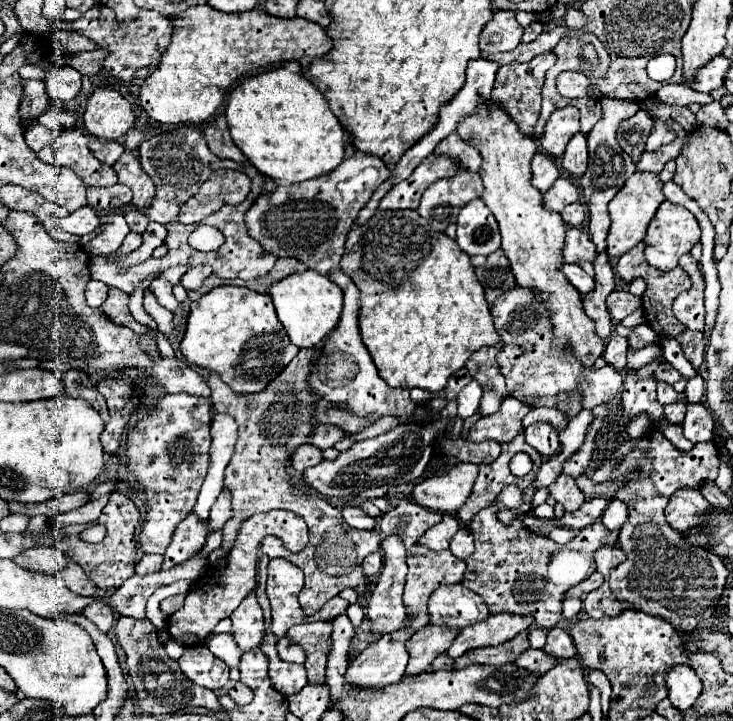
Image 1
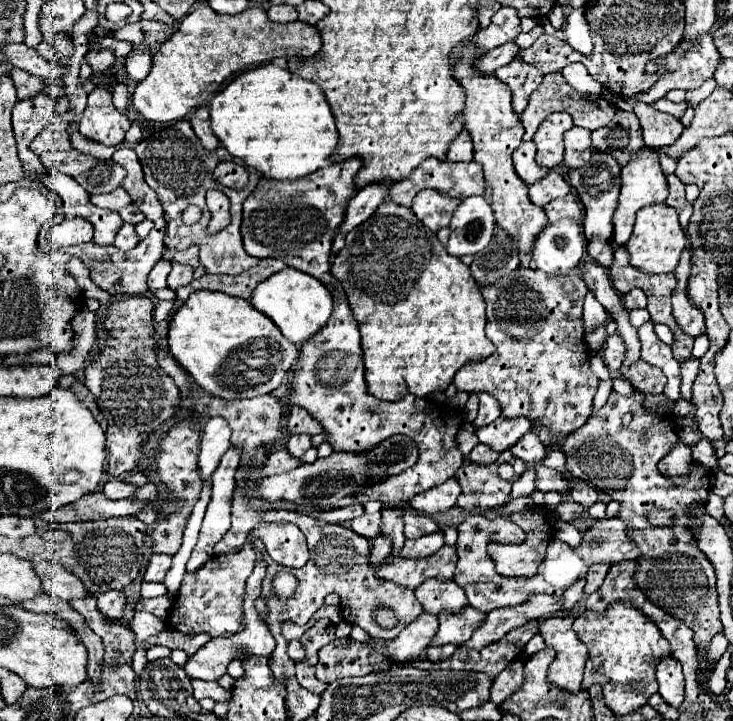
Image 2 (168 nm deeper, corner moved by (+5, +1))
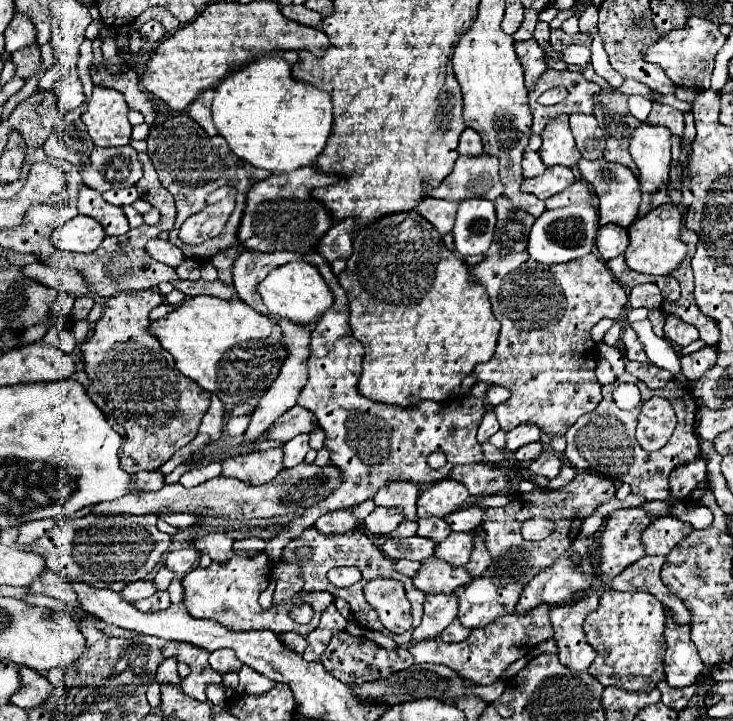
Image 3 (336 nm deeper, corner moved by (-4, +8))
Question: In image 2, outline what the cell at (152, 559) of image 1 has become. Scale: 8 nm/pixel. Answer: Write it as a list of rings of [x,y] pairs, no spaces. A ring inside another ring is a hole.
[[[152,555],[150,565],[146,569],[146,575],[144,575],[144,581],[162,583],[164,577],[166,577],[166,571],[170,569],[170,565],[172,565],[172,557],[170,555]]]

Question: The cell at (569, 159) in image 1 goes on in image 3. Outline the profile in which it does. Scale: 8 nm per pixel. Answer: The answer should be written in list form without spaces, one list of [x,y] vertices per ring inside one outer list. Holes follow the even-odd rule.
[[[571,114],[571,132],[575,136],[577,148],[583,158],[595,160],[603,158],[603,148],[605,148],[605,136],[603,130],[599,128],[597,118],[591,114]]]

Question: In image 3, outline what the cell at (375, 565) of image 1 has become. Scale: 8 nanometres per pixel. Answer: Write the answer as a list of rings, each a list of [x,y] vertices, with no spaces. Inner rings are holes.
[[[405,520],[405,522],[401,522],[389,536],[395,538],[395,540],[401,540],[401,538],[413,536],[415,532],[417,532],[417,522],[413,522],[413,520]]]

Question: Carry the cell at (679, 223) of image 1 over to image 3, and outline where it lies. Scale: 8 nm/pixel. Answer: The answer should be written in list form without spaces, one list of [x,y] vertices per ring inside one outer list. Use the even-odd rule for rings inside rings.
[[[665,204],[661,208],[657,206],[649,214],[633,222],[627,228],[629,240],[631,240],[629,248],[625,250],[627,266],[643,274],[671,274],[681,264],[687,252],[685,242],[681,240],[681,228],[683,228],[683,214],[673,204]]]

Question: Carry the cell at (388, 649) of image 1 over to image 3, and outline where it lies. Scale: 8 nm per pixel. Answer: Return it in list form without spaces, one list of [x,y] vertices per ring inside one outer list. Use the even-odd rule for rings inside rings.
[[[429,594],[423,604],[423,622],[413,630],[413,642],[437,638],[457,616],[457,598],[445,594]]]

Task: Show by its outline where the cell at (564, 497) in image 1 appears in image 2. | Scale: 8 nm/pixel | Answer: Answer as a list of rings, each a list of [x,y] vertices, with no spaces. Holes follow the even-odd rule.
[[[536,465],[536,489],[538,491],[558,491],[560,495],[568,495],[568,481],[562,477],[562,473],[546,467],[546,465]]]

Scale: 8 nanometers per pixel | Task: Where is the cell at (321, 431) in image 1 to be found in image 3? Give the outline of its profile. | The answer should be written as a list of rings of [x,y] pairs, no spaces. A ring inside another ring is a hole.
[[[299,434],[293,440],[285,442],[283,450],[285,450],[285,462],[283,462],[285,468],[291,468],[291,466],[303,462],[305,454],[309,450],[309,434]]]

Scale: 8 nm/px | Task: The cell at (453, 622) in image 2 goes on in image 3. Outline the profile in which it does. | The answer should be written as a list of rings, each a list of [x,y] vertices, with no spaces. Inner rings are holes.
[[[577,472],[575,478],[561,490],[539,488],[529,494],[519,494],[503,508],[489,508],[483,516],[483,528],[487,532],[485,546],[491,552],[493,562],[481,578],[475,578],[467,586],[457,588],[457,592],[455,592],[457,600],[459,600],[459,616],[457,618],[461,620],[461,624],[471,630],[485,628],[493,620],[513,612],[525,584],[535,574],[539,574],[541,570],[551,566],[561,554],[565,554],[581,530],[581,522],[593,514],[595,506],[609,502],[613,496],[615,496],[615,484],[611,478],[593,474],[593,472]],[[539,515],[554,521],[553,534],[539,542],[523,540],[523,536],[519,532],[521,524],[527,518],[535,518]],[[465,592],[471,592],[473,598],[467,596]]]

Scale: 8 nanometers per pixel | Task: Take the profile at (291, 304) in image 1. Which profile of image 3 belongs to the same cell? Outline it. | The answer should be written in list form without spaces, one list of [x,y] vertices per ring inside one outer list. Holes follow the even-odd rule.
[[[295,260],[271,270],[267,278],[257,286],[257,292],[261,294],[263,304],[273,316],[301,326],[315,324],[325,314],[325,310],[333,306],[333,292],[329,290],[317,268],[305,260]]]

